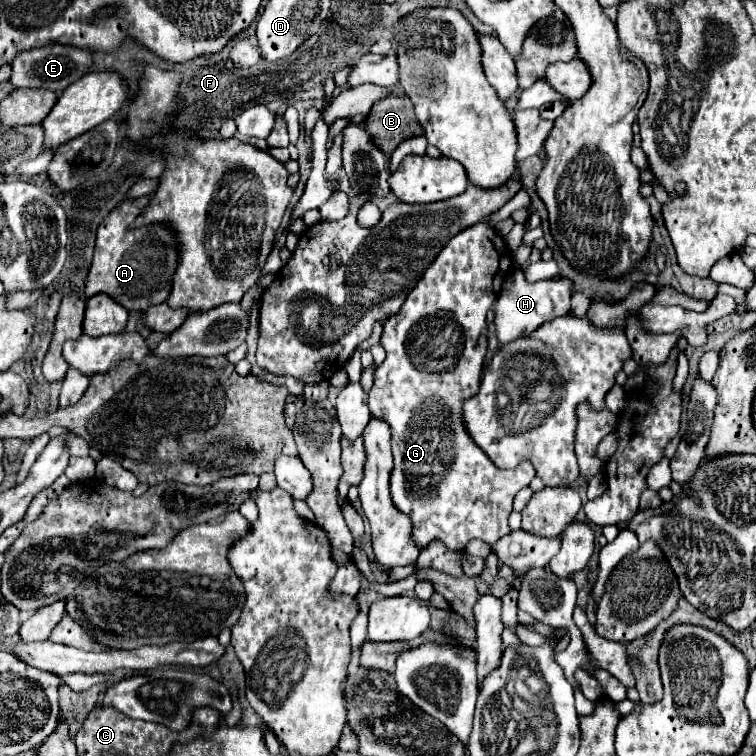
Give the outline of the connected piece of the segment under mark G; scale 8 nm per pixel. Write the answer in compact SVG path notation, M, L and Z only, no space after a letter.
M476 223L474 227L468 227L464 229L460 235L456 235L452 241L448 241L448 245L440 251L440 255L436 257L436 261L426 269L426 273L422 275L422 279L416 283L416 287L410 291L410 295L406 297L402 309L390 317L386 323L384 323L384 331L382 331L382 347L386 349L388 357L382 365L378 365L376 369L376 379L374 379L374 387L370 389L368 393L368 405L370 405L370 411L374 417L380 417L384 419L386 423L390 423L392 427L392 453L394 453L394 469L392 469L392 483L390 483L390 489L392 489L392 501L396 503L396 507L410 515L412 521L414 521L414 539L416 543L424 549L432 539L442 539L442 543L452 549L452 551L462 551L466 547L466 543L470 539L482 539L484 543L488 545L494 545L500 537L508 535L510 533L510 527L508 527L508 515L512 513L512 499L514 495L528 487L530 481L536 477L536 469L532 467L532 463L528 463L524 459L524 463L520 463L518 467L514 469L498 469L482 451L480 447L476 447L476 443L470 439L470 435L466 433L464 429L464 423L460 419L460 399L466 399L470 395L474 395L480 387L480 375L482 375L482 367L484 367L484 355L486 355L486 347L488 347L488 327L486 327L486 313L488 309L494 305L500 289L502 289L502 283L504 283L504 277L508 273L508 269L512 267L512 253L508 251L504 239L500 239L500 235L496 233L494 227L486 225L486 223Z

